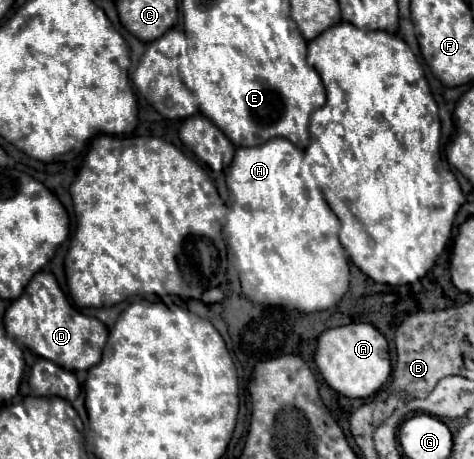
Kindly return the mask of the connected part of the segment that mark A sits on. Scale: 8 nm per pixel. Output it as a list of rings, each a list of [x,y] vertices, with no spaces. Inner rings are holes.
[[[350,323],[342,327],[332,327],[318,337],[314,361],[326,383],[346,397],[370,397],[374,395],[390,377],[392,365],[388,355],[386,337],[370,323]]]

